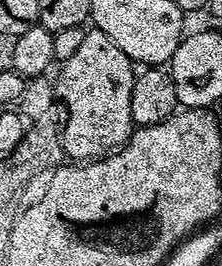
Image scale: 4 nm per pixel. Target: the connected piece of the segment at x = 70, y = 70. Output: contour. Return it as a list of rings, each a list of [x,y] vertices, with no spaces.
[[[95,28],[86,29],[79,49],[71,60],[60,63],[61,75],[55,79],[55,94],[63,107],[63,129],[60,138],[64,153],[73,160],[100,160],[125,145],[135,127],[131,116],[131,88],[135,77],[135,63],[118,48],[106,34]]]

